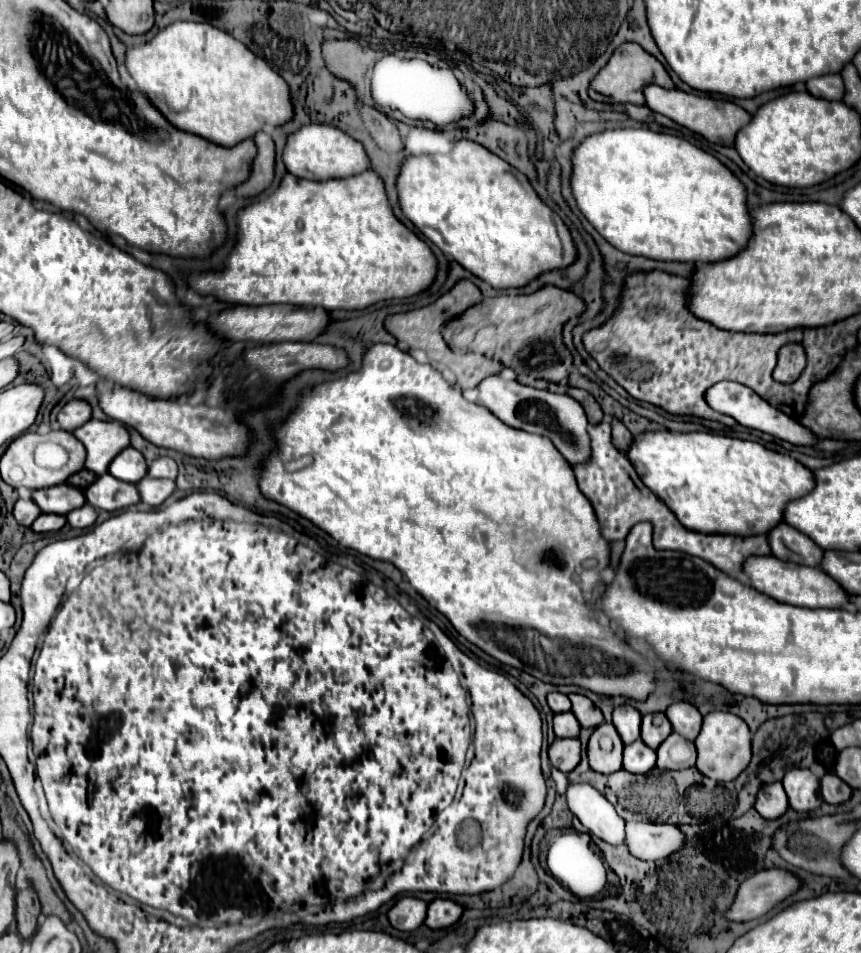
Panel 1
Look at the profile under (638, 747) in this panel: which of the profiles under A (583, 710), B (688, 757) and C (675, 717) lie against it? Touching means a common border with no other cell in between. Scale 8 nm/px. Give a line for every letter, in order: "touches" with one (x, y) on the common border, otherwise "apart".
A: apart
B: touches (656, 758)
C: apart

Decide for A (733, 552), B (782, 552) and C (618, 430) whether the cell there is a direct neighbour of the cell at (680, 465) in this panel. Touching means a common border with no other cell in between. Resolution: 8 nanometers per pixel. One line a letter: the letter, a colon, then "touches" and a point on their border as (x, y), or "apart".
A: touches (675, 514)
B: touches (775, 526)
C: touches (630, 445)

